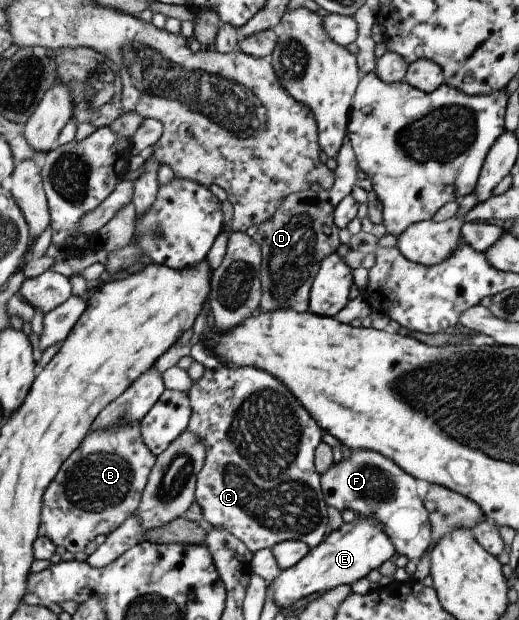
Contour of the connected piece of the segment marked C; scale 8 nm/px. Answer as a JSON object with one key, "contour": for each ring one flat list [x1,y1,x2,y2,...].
{"contour":[[195,342,189,354,204,368,201,378,185,390,191,408,185,432,195,434,205,446,203,466,196,473,194,488,194,501,201,509,204,525,227,530,252,553,287,540,305,542,309,549,317,546,327,528,325,498,313,462,323,431,291,391,271,374,255,367,223,366,208,354,201,342]]}

